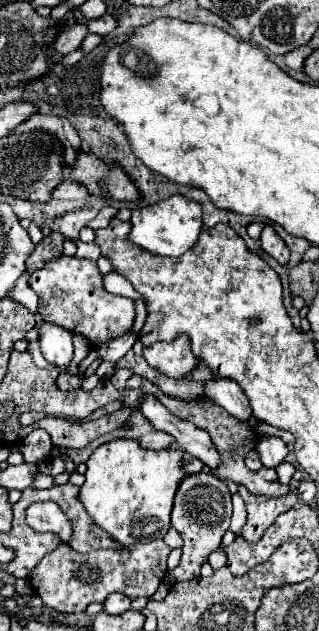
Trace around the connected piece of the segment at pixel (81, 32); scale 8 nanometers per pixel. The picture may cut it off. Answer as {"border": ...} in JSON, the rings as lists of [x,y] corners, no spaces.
{"border":[[[76,23],[73,27],[70,27],[69,30],[59,33],[54,47],[58,53],[66,56],[81,45],[88,33],[89,31],[85,24]]]}

